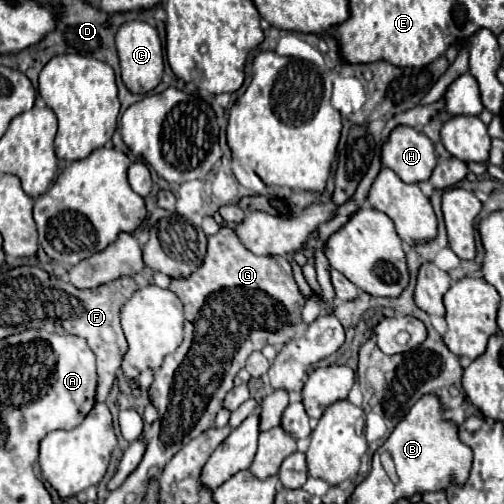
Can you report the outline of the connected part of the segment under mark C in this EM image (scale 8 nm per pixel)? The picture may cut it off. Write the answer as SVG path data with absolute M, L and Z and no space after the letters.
M146 21L124 23L116 33L116 49L122 67L122 81L132 93L146 95L162 81L162 73L164 73L162 41L158 37L158 31L152 25L148 25Z

